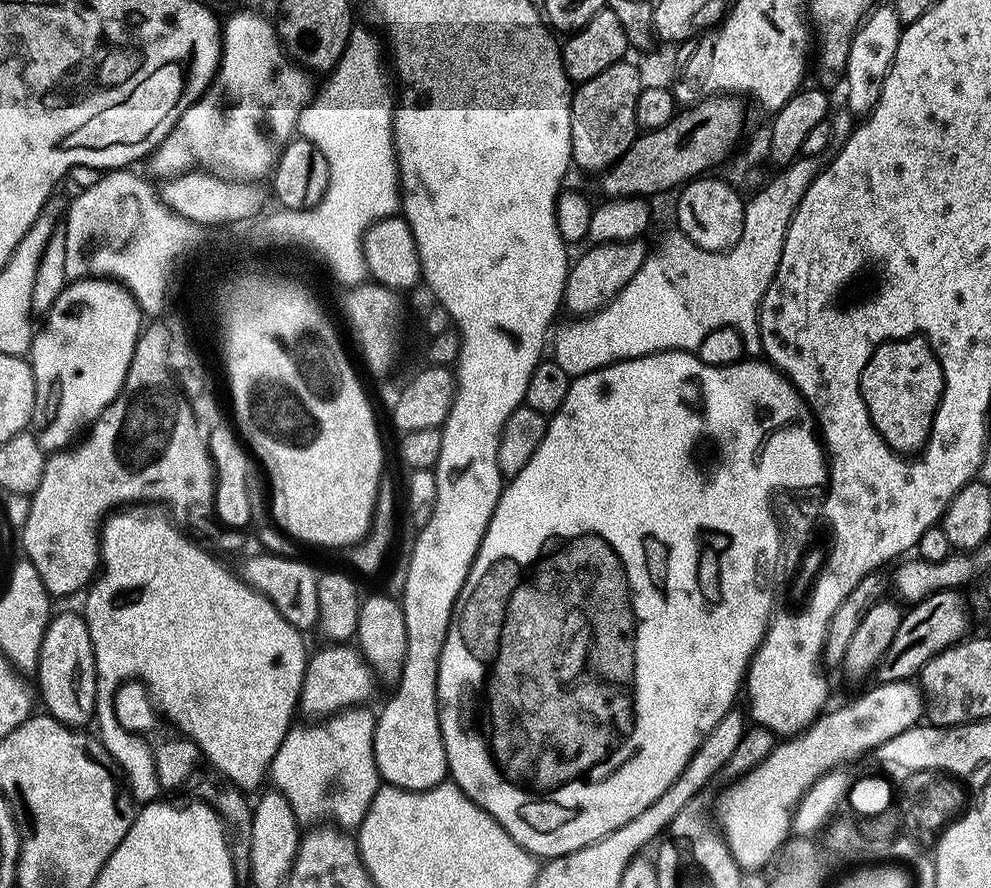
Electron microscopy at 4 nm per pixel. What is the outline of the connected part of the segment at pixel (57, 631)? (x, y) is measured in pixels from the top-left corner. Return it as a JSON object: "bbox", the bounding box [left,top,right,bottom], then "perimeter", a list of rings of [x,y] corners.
{"bbox":[34,611,96,730],"perimeter":[[[57,611],[49,620],[42,638],[40,661],[34,673],[34,680],[38,685],[39,699],[40,696],[44,699],[43,711],[47,715],[53,716],[67,728],[84,730],[93,723],[96,715],[94,646],[90,642],[88,624],[79,611]]]}

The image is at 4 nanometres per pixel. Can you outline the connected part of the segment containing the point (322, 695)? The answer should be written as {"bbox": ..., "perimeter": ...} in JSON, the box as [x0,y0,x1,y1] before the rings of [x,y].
{"bbox":[298,642,378,718],"perimeter":[[[348,642],[329,643],[324,647],[328,648],[322,649],[321,652],[311,653],[308,669],[304,671],[298,708],[301,713],[305,712],[308,718],[327,718],[346,708],[367,705],[372,691],[375,690],[376,684],[378,685],[374,669],[364,659],[364,654],[359,647]]]}

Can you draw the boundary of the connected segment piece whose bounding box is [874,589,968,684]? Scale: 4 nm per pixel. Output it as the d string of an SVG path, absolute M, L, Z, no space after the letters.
M944 589L917 601L908 611L903 613L898 631L890 642L889 650L883 655L876 666L874 678L877 683L885 684L892 681L913 679L919 675L925 663L936 657L942 650L960 643L967 635L968 614L955 589Z

